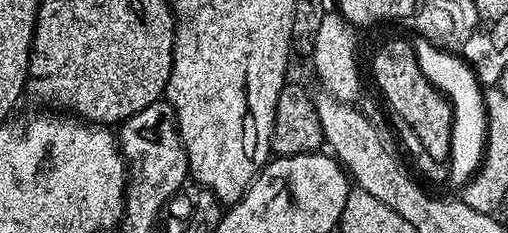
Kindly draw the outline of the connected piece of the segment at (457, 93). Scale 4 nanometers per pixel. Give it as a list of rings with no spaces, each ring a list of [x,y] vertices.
[[[424,37],[412,42],[418,64],[427,80],[451,102],[451,154],[448,159],[448,180],[456,186],[467,185],[483,163],[487,144],[488,115],[484,104],[484,90],[476,77],[475,69],[457,53],[444,49]]]

